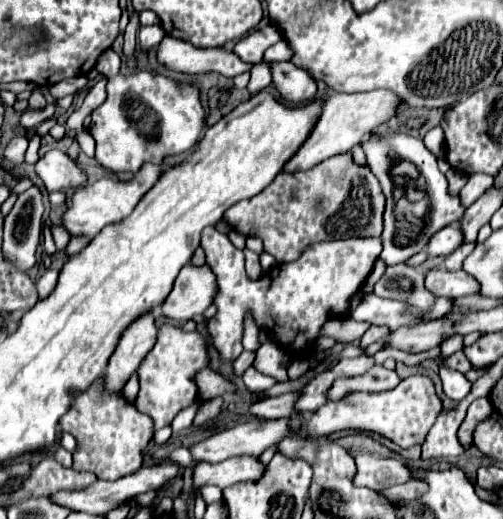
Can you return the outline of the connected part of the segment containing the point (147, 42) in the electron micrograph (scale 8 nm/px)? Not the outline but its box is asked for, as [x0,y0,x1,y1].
[139,24,165,52]

